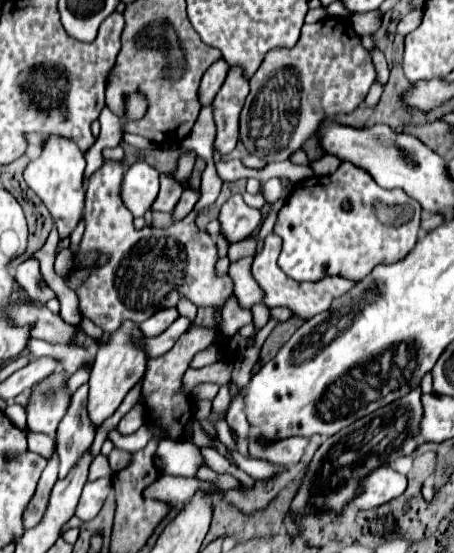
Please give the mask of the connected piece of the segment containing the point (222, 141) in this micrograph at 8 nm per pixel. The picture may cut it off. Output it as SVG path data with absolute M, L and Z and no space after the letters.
M232 67L222 89L218 91L218 95L214 97L214 121L216 121L216 141L214 141L214 149L220 153L220 155L228 155L236 143L238 143L238 115L240 115L240 109L244 105L244 99L248 95L248 81L242 77L242 69L240 67Z

